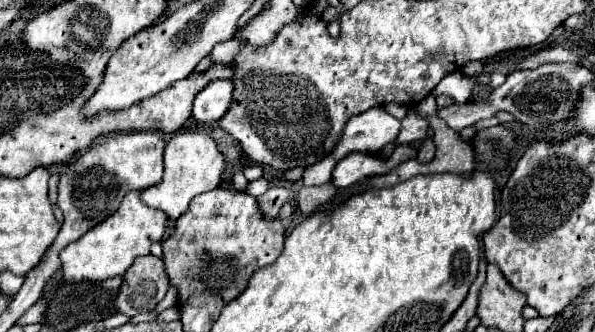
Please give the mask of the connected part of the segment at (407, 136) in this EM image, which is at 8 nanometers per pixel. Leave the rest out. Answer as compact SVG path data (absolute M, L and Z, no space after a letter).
M415 108L407 112L407 116L401 120L401 132L395 140L395 144L417 144L427 136L429 120L423 118Z

